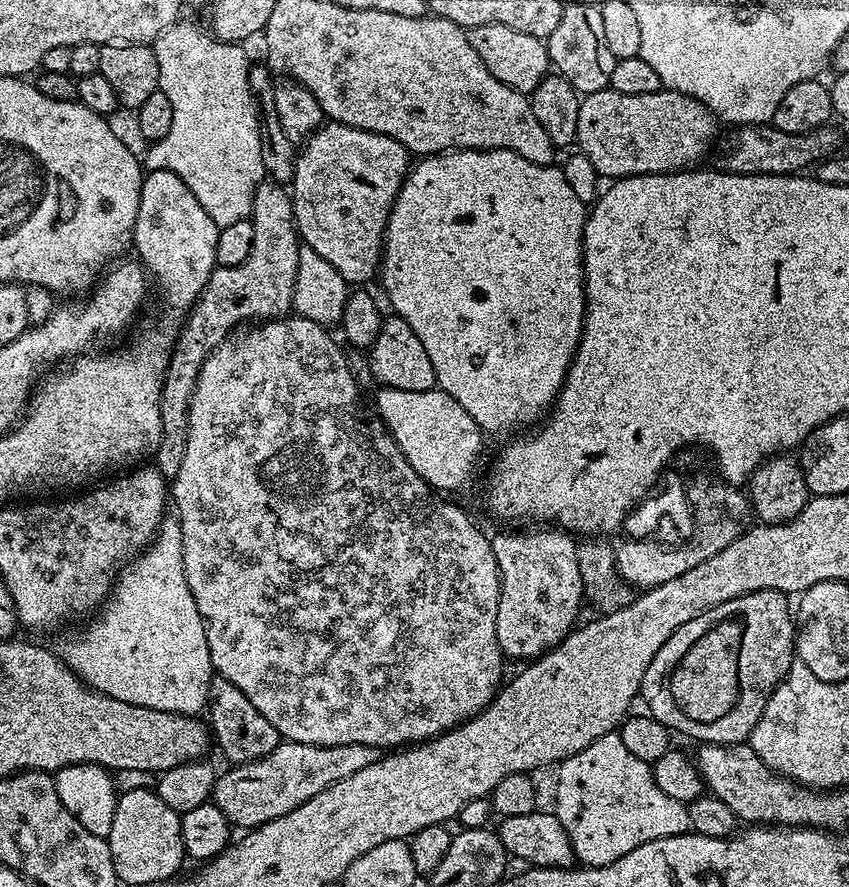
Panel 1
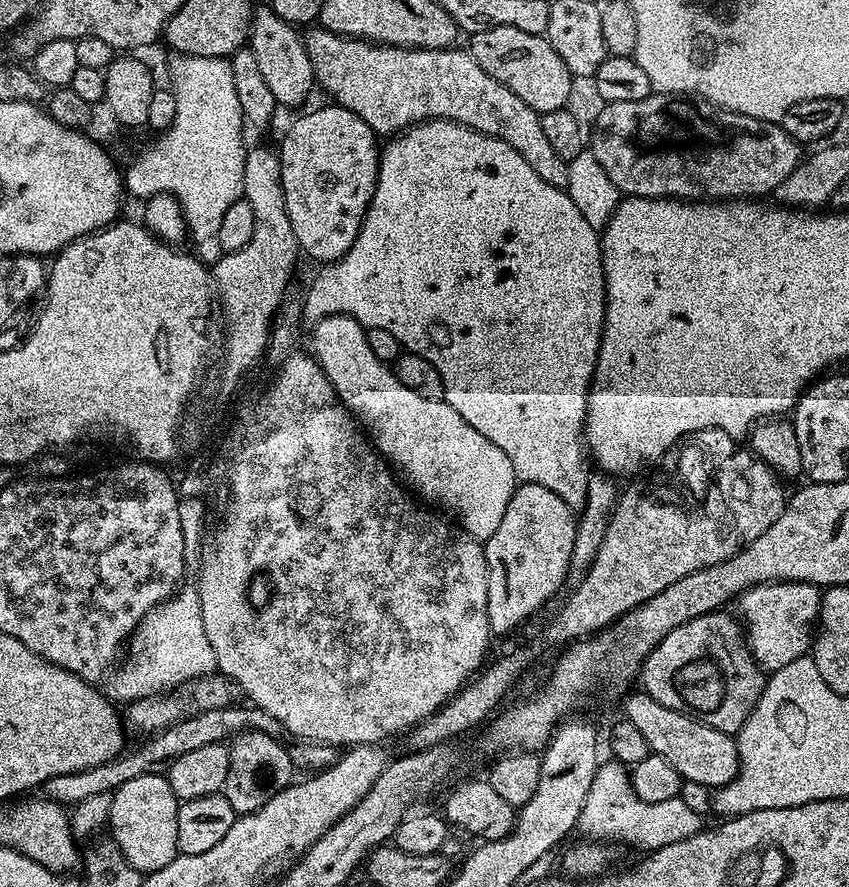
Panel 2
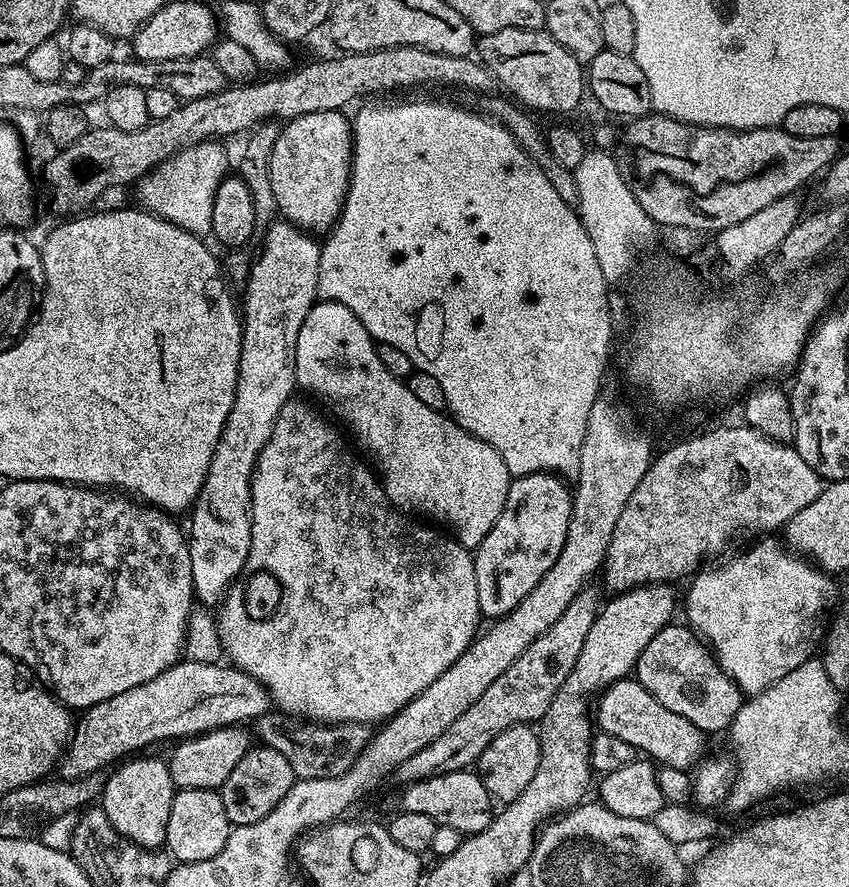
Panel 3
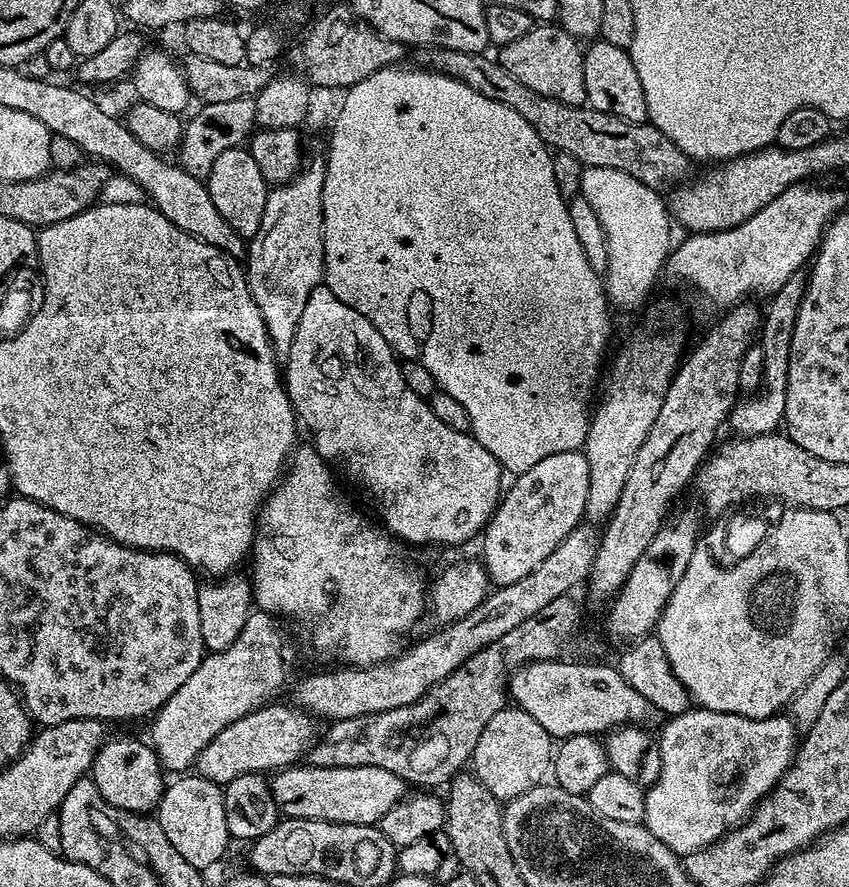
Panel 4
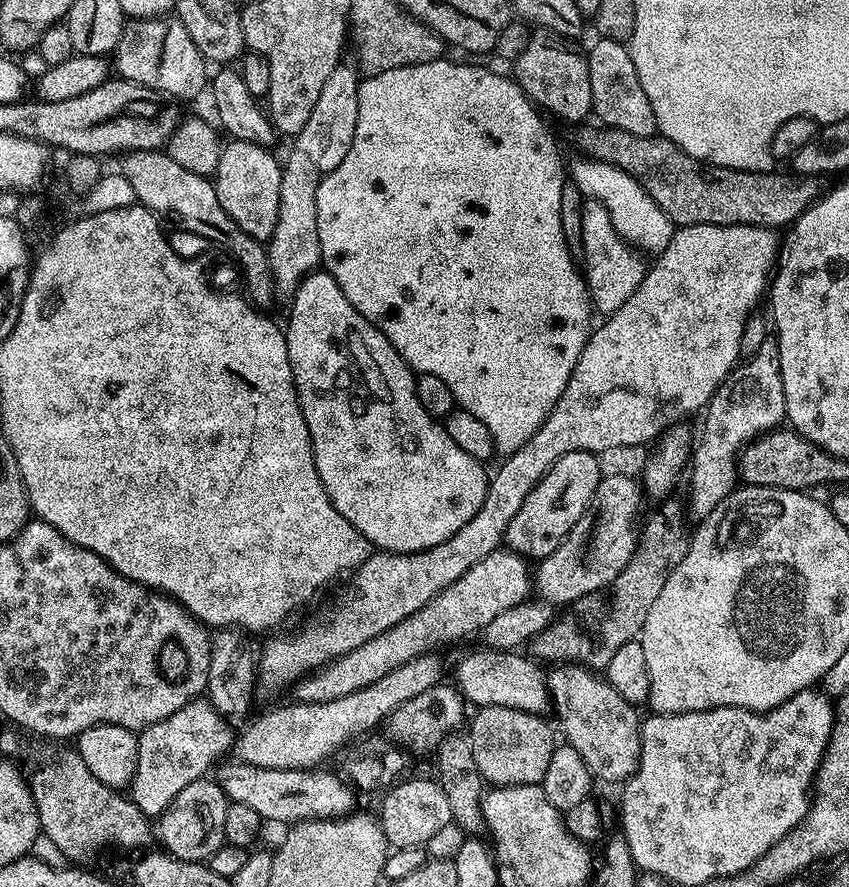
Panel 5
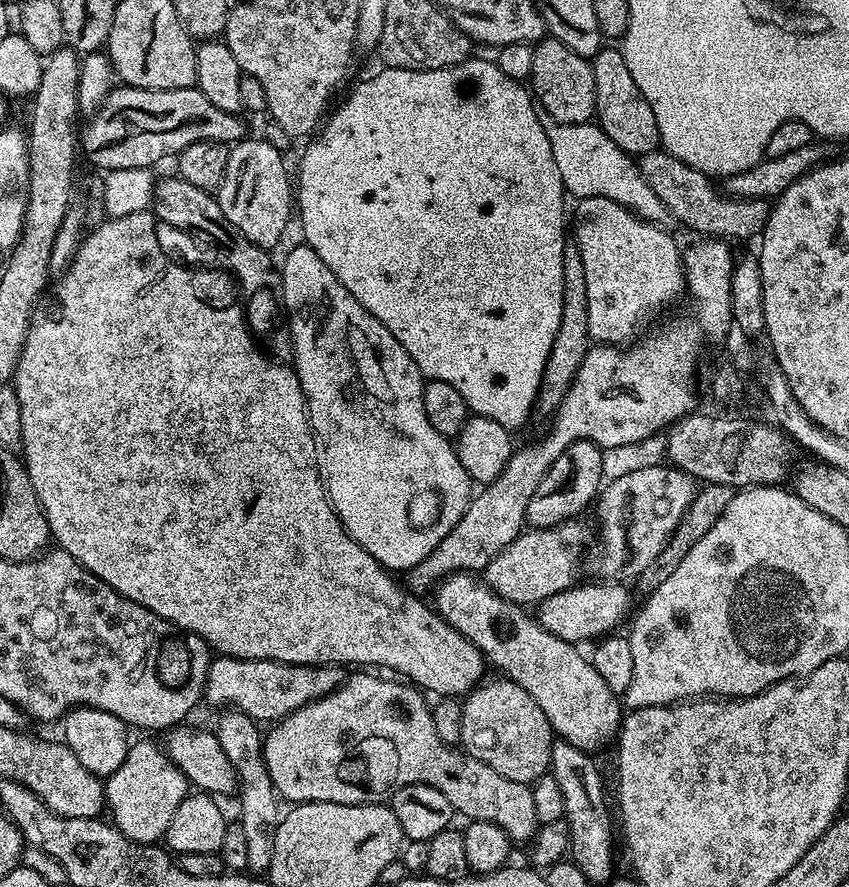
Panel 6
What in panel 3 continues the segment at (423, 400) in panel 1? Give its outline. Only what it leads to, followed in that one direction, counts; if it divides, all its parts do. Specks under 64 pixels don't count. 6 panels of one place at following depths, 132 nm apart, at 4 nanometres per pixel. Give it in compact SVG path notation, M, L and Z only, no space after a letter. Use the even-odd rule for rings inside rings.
M321 299L313 304L310 314L306 314L306 322L302 322L302 330L298 330L296 383L301 389L317 392L328 400L356 400L356 404L338 405L336 412L352 427L361 446L372 455L371 463L382 477L384 493L396 511L415 514L429 521L437 520L432 521L437 525L449 524L454 539L469 550L475 550L482 538L490 534L494 522L498 522L498 514L502 514L502 506L506 506L510 483L502 454L498 454L494 446L470 435L444 412L435 412L430 406L418 402L418 398L410 394L407 383L394 378L394 374L382 366L377 341L372 339L366 326L362 326L356 315L336 300Z

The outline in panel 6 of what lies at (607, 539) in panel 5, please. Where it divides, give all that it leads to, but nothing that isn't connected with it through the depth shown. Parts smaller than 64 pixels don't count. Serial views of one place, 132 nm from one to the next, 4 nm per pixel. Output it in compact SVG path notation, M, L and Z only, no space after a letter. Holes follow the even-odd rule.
M664 464L624 472L609 479L598 493L594 509L597 518L608 524L608 568L620 576L636 578L651 567L697 494L697 481L681 468Z

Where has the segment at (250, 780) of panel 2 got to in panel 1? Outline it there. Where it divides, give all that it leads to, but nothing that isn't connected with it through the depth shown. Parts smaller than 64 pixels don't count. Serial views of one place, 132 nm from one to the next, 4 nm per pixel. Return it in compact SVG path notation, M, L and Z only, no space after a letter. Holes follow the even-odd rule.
M213 675L208 691L208 703L206 705L208 726L211 730L215 745L216 742L231 765L248 764L258 760L274 749L282 742L280 732L270 725L270 722L258 713L251 705L238 686L235 686L225 676Z

